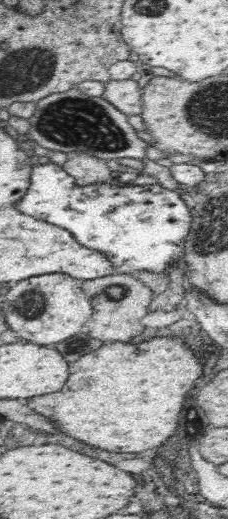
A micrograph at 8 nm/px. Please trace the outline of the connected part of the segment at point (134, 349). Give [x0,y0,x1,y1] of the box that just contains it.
[25,338,201,454]

